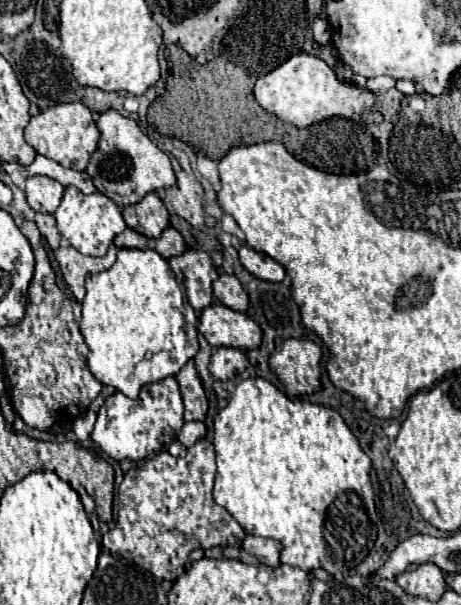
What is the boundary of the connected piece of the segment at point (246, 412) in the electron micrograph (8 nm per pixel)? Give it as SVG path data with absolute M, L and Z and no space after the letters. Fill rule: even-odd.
M262 378L242 380L228 406L219 412L212 440L218 464L214 502L224 506L246 534L278 540L282 544L282 564L298 566L306 572L324 568L332 576L356 568L376 542L376 526L370 518L376 514L376 506L370 482L370 458L342 416L322 404L294 402Z

